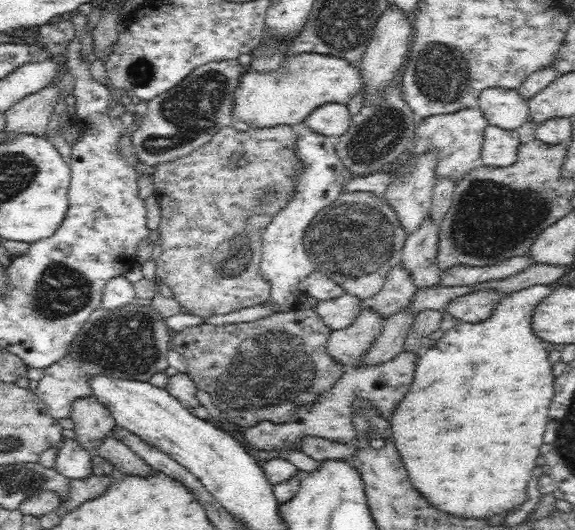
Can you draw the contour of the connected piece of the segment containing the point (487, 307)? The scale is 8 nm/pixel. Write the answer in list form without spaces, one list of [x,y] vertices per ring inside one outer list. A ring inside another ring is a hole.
[[[491,288],[473,291],[451,301],[443,313],[450,313],[461,322],[479,323],[493,313],[503,295],[499,291],[492,291]]]

